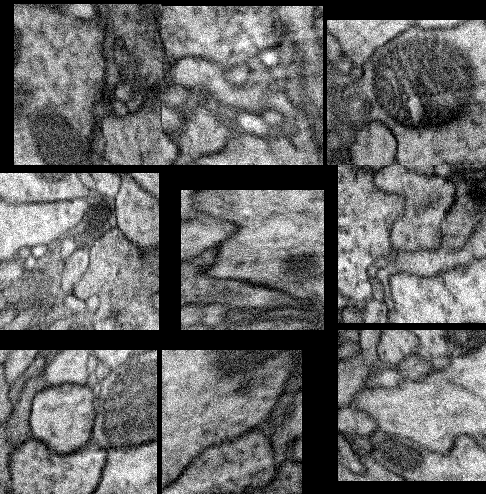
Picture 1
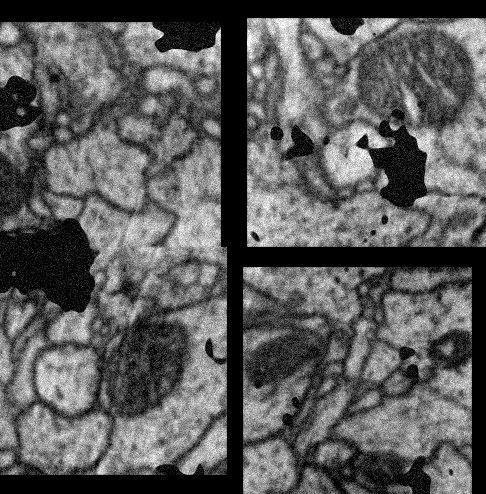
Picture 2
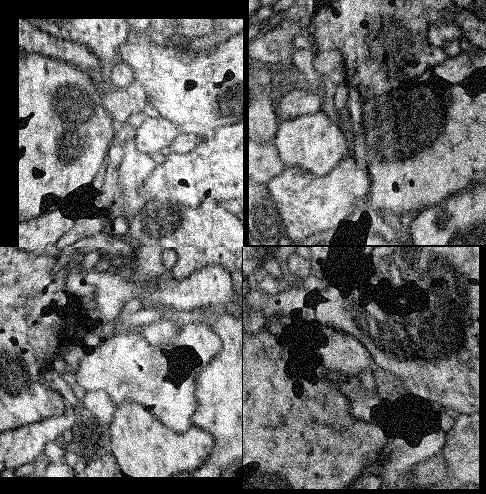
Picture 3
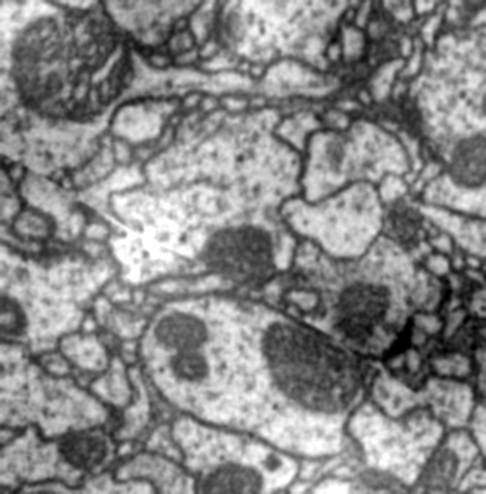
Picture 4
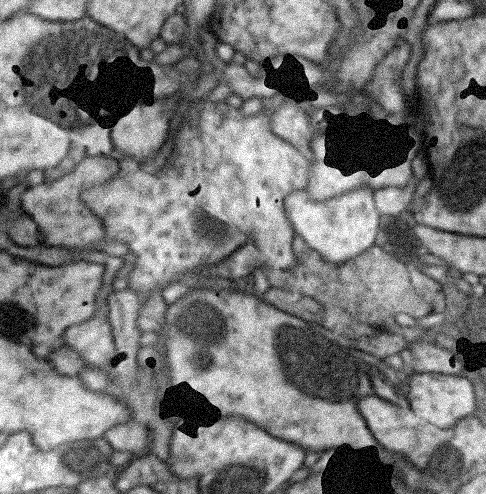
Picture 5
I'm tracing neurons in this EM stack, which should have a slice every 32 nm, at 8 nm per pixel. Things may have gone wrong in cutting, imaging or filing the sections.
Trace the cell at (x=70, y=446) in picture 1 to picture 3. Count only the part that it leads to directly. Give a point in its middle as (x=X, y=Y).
(x=305, y=141)

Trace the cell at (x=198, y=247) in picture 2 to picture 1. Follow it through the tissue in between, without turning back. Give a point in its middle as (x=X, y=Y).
(x=130, y=278)

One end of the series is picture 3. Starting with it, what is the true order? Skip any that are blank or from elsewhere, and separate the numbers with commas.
3, 4, 5, 1, 2

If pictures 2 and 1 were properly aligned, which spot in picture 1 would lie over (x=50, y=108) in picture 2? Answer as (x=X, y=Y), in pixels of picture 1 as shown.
(x=111, y=80)

